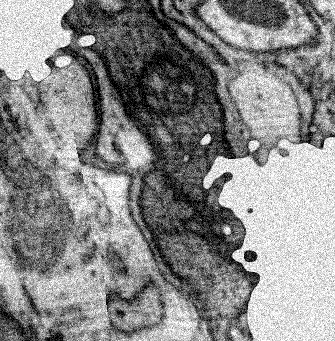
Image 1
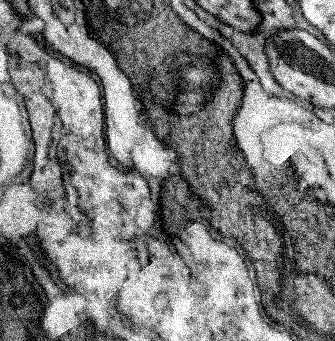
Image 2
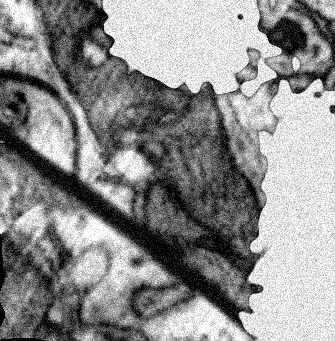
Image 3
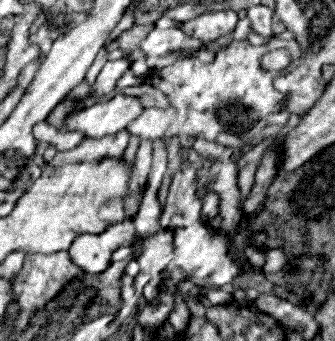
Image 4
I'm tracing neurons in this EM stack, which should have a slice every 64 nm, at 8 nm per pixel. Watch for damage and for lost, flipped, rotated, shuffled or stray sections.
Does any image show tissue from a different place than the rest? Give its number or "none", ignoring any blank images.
4

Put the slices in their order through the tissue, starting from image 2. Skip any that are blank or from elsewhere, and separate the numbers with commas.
2, 3, 1

